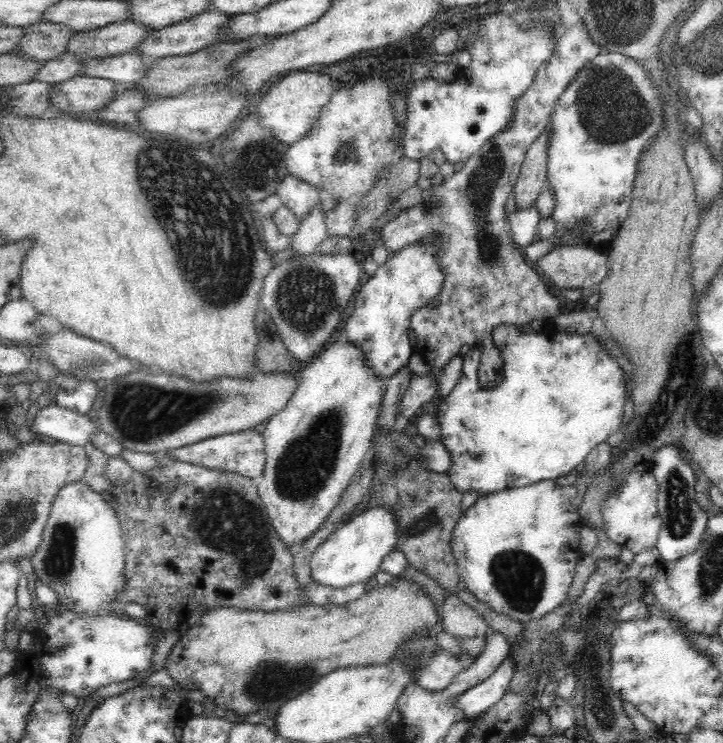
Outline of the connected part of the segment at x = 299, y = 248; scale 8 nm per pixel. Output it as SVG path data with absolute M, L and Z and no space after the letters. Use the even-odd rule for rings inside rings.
M318 204L299 224L298 230L292 236L292 251L298 256L316 256L320 254L320 244L327 237L324 216Z

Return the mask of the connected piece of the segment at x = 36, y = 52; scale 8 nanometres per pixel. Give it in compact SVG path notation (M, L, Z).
M44 21L26 27L26 38L12 54L21 54L37 61L49 61L68 53L70 40L78 34L64 24Z

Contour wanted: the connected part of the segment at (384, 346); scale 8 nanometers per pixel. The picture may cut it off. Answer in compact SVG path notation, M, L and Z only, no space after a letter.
M418 240L392 254L388 262L379 266L369 280L360 288L354 307L351 308L344 334L348 342L365 352L365 358L375 374L388 380L410 358L409 335L413 314L438 298L445 283L445 274L438 263L442 254L441 242Z

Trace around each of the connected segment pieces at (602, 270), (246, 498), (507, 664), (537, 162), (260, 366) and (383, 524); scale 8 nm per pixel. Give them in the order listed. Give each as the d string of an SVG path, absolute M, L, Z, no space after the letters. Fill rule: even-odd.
M558 247L534 265L545 280L568 290L601 283L608 274L608 252L598 247Z
M89 442L85 447L86 455L90 459L90 466L86 470L84 482L96 494L102 495L105 502L114 510L117 515L119 524L121 526L122 538L125 540L125 570L128 584L126 590L119 594L119 601L124 604L126 602L138 602L141 604L146 612L146 620L151 626L154 626L159 632L168 630L172 626L178 626L182 622L187 622L190 614L198 608L198 606L206 606L206 608L213 609L218 607L232 607L242 608L244 610L258 609L266 612L274 611L291 611L298 607L309 607L311 602L309 598L305 598L305 590L308 586L300 587L298 579L296 579L296 570L293 564L295 561L294 550L286 546L276 529L270 523L267 509L264 507L260 495L258 494L255 481L239 476L238 474L225 472L224 470L210 470L200 466L193 466L187 462L174 461L172 458L164 458L162 460L163 469L146 470L145 473L134 473L130 478L130 482L125 485L118 486L116 484L109 484L105 480L105 467L110 459L106 453L96 448L92 442Z
M510 659L504 660L494 674L456 696L452 705L462 711L464 720L470 721L478 717L502 698L502 694L509 688L513 674L513 662Z
M548 129L530 146L515 187L513 196L518 210L536 207L538 195L546 185L546 150L548 150Z
M260 308L254 316L256 329L256 348L254 348L254 366L261 372L287 372L291 360L288 349L279 335L279 330L271 319L270 313Z
M374 508L352 522L338 527L321 545L316 547L311 561L311 581L332 588L342 590L354 584L366 584L375 577L382 562L382 558L394 549L396 544L395 516L385 508Z

